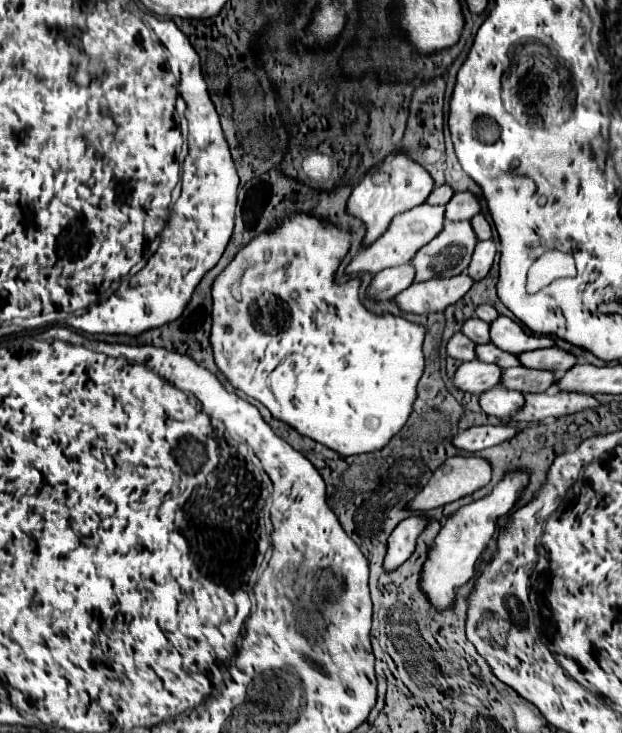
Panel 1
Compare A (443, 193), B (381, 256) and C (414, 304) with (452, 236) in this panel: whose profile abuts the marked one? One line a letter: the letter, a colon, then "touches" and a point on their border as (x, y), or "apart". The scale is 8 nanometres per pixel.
A: apart
B: touches (427, 241)
C: touches (438, 277)

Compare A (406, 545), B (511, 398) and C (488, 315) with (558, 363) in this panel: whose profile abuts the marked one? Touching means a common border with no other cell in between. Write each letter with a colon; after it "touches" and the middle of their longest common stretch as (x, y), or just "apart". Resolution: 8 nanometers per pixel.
A: apart
B: apart
C: apart

